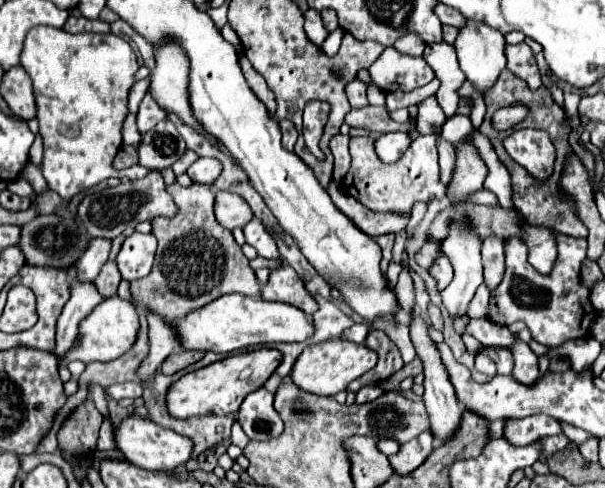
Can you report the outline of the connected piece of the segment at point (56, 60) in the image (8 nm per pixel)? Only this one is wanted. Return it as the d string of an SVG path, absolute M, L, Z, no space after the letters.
M36 25L24 39L20 53L20 65L26 69L34 83L36 97L36 119L40 121L40 135L44 139L44 161L42 173L48 179L52 191L64 201L70 201L76 193L86 191L108 177L128 177L138 181L150 173L148 167L132 165L128 169L114 169L112 161L122 145L122 123L128 115L128 95L136 83L136 71L140 69L134 49L122 37L114 33L66 33L48 25Z

